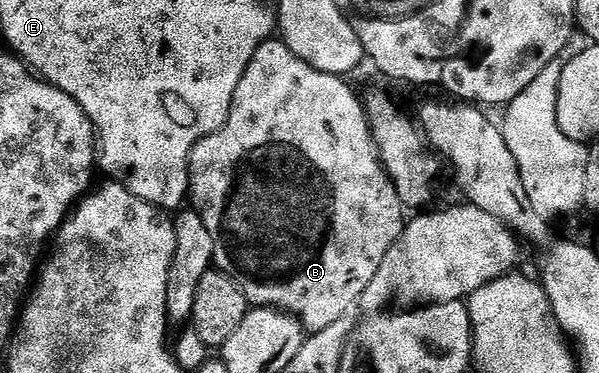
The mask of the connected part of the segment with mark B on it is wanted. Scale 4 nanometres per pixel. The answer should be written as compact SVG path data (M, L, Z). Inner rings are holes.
M281 39L265 41L256 51L254 61L248 67L240 87L236 87L230 118L226 120L224 127L200 139L190 156L189 196L192 201L194 197L193 208L202 214L214 240L215 262L227 261L231 265L229 268L251 306L285 311L300 320L303 328L310 333L319 333L338 325L341 317L353 305L355 308L361 302L364 287L372 283L372 275L376 275L380 259L384 259L384 255L388 255L388 247L392 247L392 243L400 239L408 220L400 195L396 193L392 179L378 158L378 149L374 146L362 97L354 94L353 87L346 81L349 80L343 79L337 73L325 73L312 67L295 55Z

